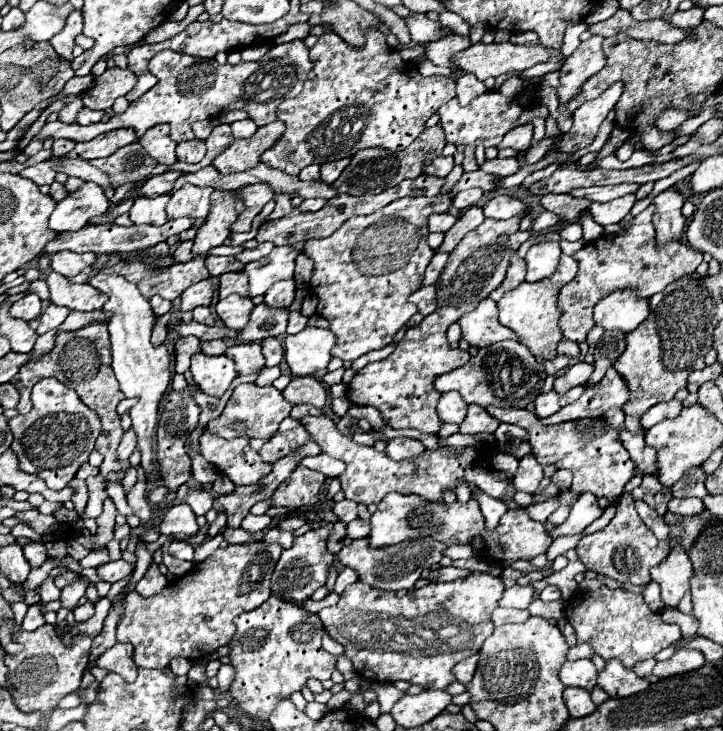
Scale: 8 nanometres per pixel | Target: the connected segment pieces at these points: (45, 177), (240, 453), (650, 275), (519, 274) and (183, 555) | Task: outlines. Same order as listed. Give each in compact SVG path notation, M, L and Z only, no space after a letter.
M42 161L42 163L38 163L38 165L34 165L34 167L26 167L26 169L22 169L20 171L20 177L26 177L26 179L30 179L30 181L34 181L36 185L52 185L54 183L54 175L56 175L56 171L52 169L52 161Z
M204 429L200 437L202 457L230 477L234 485L258 483L272 471L272 463L264 463L258 451L248 447L248 439L222 439Z
M648 205L648 209L634 217L626 235L602 235L600 239L586 243L578 253L574 253L574 259L578 261L578 275L574 277L574 281L562 287L558 297L558 305L562 309L560 327L566 339L576 343L586 341L588 331L594 327L594 305L614 289L634 287L638 289L640 297L650 297L652 293L664 291L668 283L684 275L692 275L702 263L702 253L694 251L678 239L676 243L668 243L668 247L658 247L652 215L654 205Z
M514 253L514 255L512 255L512 259L510 259L510 267L508 267L508 273L506 273L504 283L502 283L496 291L492 291L492 293L490 293L490 297L492 297L494 301L498 301L506 291L510 291L510 289L514 289L516 285L520 285L520 283L524 282L525 275L525 259L518 259L518 257L516 257L516 253Z
M172 541L170 547L168 547L168 553L172 557L178 557L178 559L184 559L184 561L192 561L194 557L194 547L186 541Z

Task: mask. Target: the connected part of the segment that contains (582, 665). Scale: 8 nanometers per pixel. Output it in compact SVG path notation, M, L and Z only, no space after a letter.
M578 659L578 661L566 661L560 669L560 681L566 687L580 687L586 691L592 691L596 687L596 667L590 659Z

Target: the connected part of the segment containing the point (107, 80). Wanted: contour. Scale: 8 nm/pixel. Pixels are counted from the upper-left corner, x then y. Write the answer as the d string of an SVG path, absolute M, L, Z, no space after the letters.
M120 67L106 69L106 73L96 77L92 87L82 93L84 107L106 111L106 109L112 107L116 97L126 95L128 91L132 91L136 81L138 81L136 75L128 69L120 69Z

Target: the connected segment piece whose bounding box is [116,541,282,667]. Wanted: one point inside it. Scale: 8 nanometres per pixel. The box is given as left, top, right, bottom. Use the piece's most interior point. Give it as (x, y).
(191, 617)

